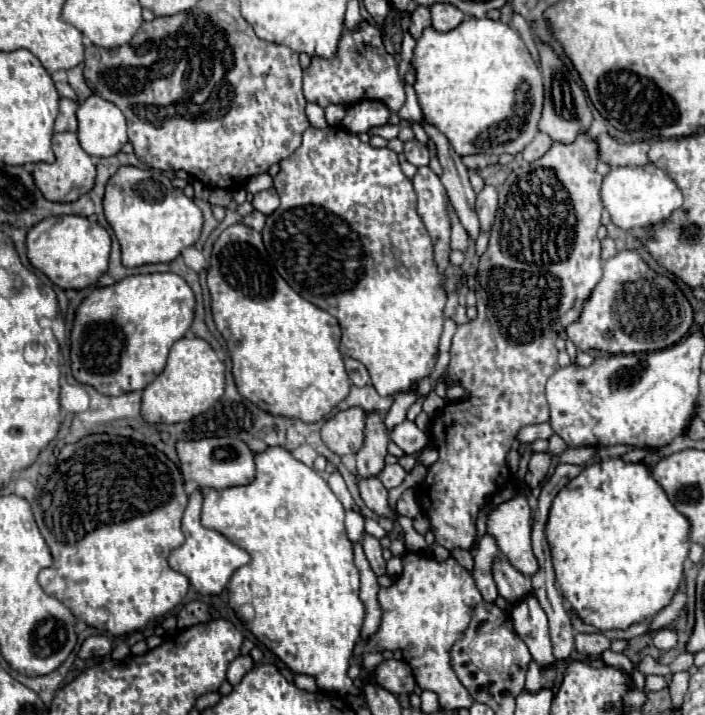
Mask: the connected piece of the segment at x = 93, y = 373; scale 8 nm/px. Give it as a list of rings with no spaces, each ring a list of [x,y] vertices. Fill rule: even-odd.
[[[173,272],[127,276],[111,286],[95,288],[75,310],[71,328],[73,378],[107,396],[143,390],[163,372],[175,340],[189,330],[193,308],[193,290]]]

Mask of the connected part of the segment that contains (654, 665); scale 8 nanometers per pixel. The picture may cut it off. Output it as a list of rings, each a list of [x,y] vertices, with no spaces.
[[[645,656],[645,658],[643,658],[643,662],[635,664],[635,670],[645,672],[645,674],[657,674],[657,676],[667,676],[667,674],[671,674],[671,670],[669,670],[667,666],[663,666],[663,664],[655,662],[651,656]]]

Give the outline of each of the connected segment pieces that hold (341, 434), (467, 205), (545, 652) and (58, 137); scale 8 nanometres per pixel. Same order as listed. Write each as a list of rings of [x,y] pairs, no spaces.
[[[357,406],[347,408],[331,416],[323,428],[323,442],[327,448],[339,456],[355,454],[355,450],[363,444],[363,428],[365,428],[365,412]]]
[[[423,122],[423,128],[437,146],[437,158],[443,166],[441,182],[449,194],[449,200],[451,200],[461,224],[469,232],[469,236],[477,238],[479,224],[477,224],[477,214],[475,214],[475,192],[469,182],[469,172],[467,172],[465,164],[461,162],[461,156],[457,156],[453,152],[449,142],[445,140],[445,136],[441,136],[441,132],[437,132],[437,128],[433,128],[427,122]]]
[[[527,594],[511,606],[511,618],[515,632],[525,640],[533,660],[543,668],[553,662],[549,626],[543,608],[539,606],[535,594]]]
[[[61,132],[53,134],[51,148],[55,152],[55,162],[39,162],[33,168],[33,180],[35,186],[43,192],[43,196],[51,202],[75,202],[79,196],[89,192],[95,182],[95,164],[91,156],[79,146],[75,132]]]

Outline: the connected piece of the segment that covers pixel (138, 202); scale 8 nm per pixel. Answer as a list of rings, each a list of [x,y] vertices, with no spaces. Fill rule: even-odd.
[[[121,166],[107,182],[103,196],[105,218],[121,244],[121,262],[127,268],[171,262],[201,234],[203,216],[183,190],[175,188],[161,170]]]

